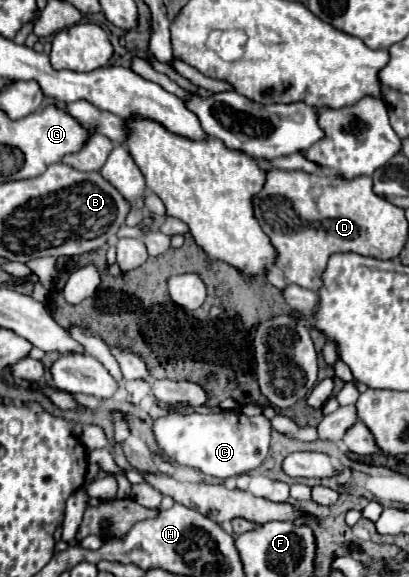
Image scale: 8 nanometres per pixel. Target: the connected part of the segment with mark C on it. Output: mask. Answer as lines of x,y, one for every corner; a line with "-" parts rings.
230,411
192,415
172,413
168,417
154,421
154,435
158,441
158,449
164,457
180,465
196,467
206,475
214,475
220,479
242,475
256,469
268,453
270,431
272,427
268,417
248,417
244,413
236,415

